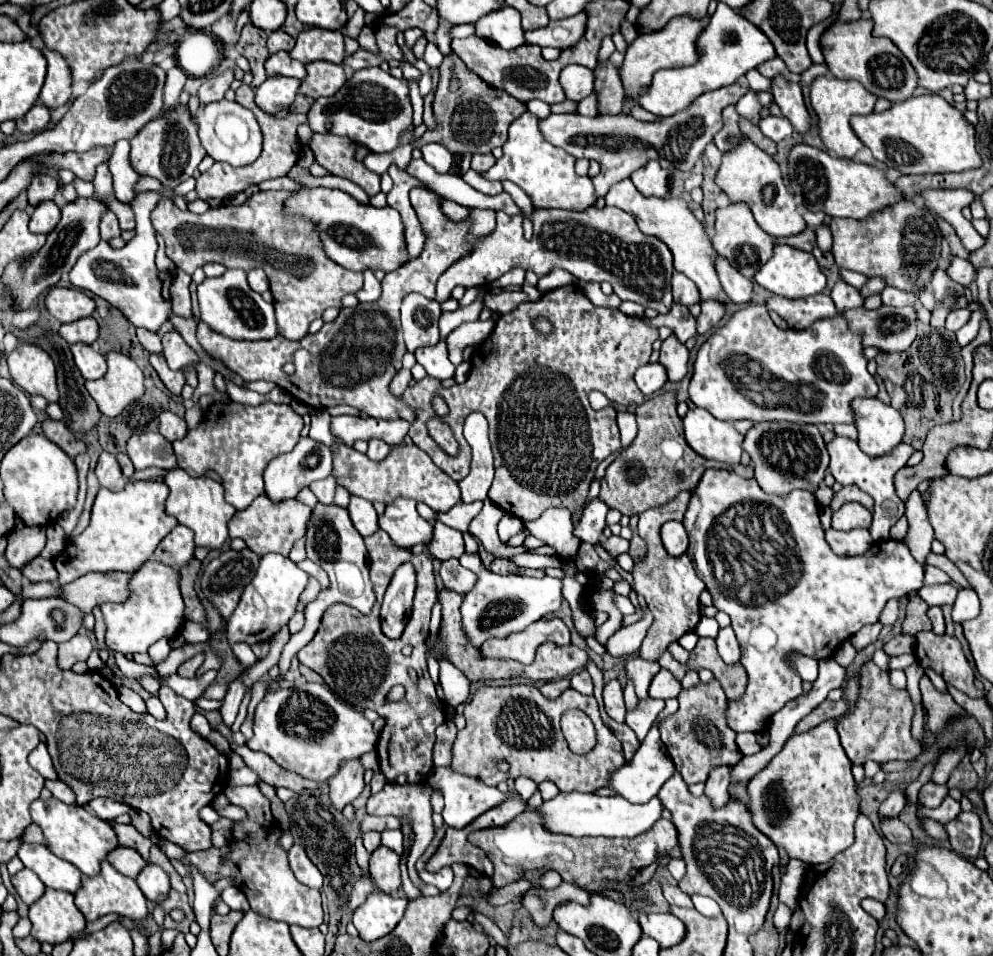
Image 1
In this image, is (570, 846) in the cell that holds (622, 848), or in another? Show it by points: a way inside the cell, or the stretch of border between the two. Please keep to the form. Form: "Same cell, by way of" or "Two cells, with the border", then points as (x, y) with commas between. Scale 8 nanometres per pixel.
Same cell, by way of (596, 845)

